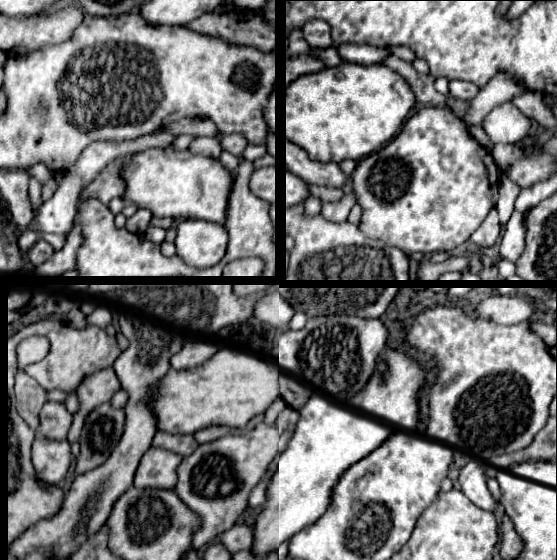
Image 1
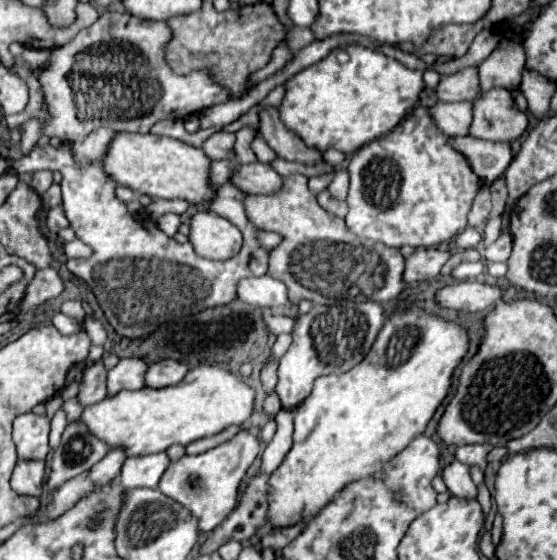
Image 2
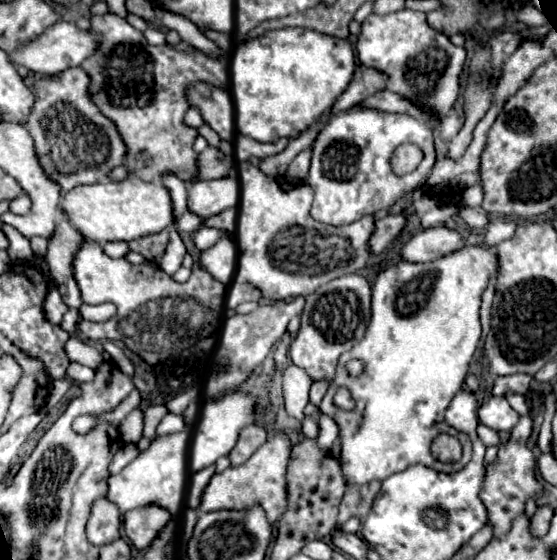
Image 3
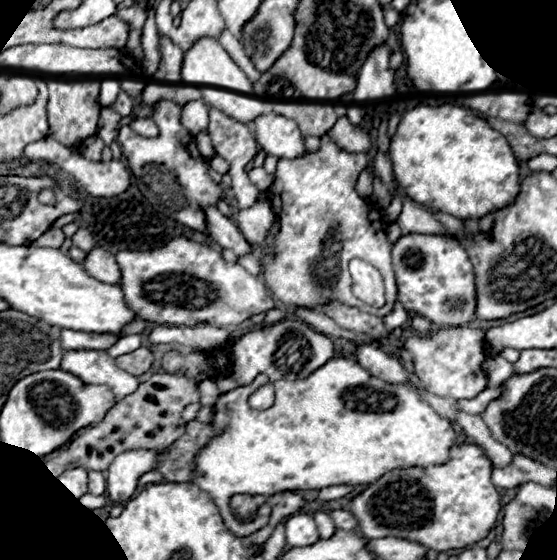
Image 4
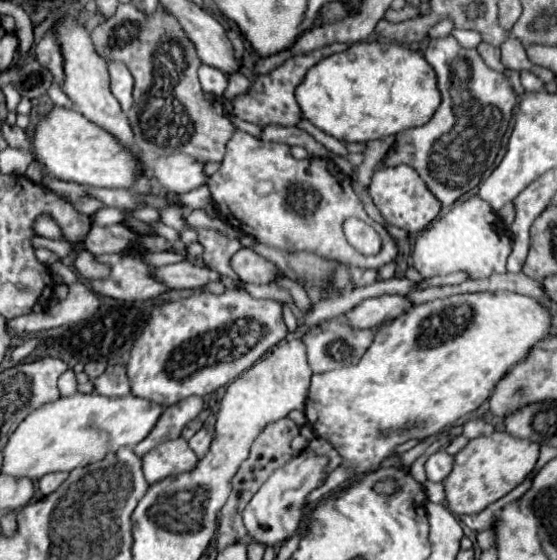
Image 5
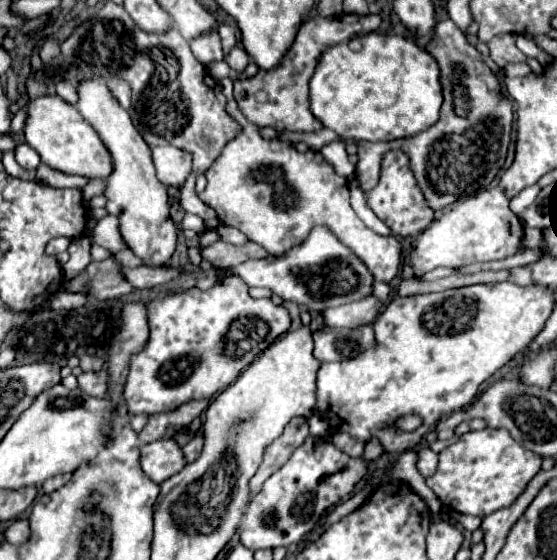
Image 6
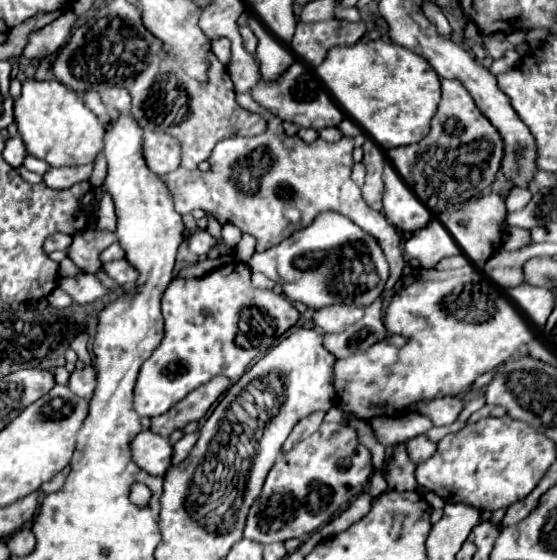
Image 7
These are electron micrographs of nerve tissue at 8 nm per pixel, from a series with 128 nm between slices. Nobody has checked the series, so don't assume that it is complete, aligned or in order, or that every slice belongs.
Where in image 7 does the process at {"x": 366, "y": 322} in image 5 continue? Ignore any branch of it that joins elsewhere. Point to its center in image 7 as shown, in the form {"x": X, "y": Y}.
{"x": 332, "y": 319}

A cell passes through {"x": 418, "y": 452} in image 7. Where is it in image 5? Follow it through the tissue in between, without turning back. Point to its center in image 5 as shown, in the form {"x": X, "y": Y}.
{"x": 439, "y": 465}

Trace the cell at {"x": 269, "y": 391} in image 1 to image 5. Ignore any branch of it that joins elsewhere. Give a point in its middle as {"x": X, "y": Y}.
{"x": 78, "y": 429}

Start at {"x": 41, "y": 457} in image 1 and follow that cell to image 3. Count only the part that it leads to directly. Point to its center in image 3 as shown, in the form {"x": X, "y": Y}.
{"x": 115, "y": 556}

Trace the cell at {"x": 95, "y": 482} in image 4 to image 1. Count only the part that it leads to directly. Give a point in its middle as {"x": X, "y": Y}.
{"x": 238, "y": 539}

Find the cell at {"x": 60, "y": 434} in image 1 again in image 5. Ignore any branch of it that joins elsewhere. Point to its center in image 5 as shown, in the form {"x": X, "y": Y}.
{"x": 11, "y": 494}

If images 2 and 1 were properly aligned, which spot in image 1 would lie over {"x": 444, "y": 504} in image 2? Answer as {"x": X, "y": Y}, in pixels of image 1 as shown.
{"x": 448, "y": 498}

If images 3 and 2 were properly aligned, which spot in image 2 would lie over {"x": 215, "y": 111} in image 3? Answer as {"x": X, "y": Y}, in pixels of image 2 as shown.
{"x": 254, "y": 94}

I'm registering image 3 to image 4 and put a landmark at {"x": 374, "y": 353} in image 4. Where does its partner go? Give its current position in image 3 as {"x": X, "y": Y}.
{"x": 392, "y": 252}

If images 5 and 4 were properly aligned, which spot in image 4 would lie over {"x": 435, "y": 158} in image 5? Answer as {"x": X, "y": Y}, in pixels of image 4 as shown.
{"x": 481, "y": 267}

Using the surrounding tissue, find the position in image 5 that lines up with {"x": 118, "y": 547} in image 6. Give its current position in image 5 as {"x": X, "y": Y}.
{"x": 114, "y": 547}

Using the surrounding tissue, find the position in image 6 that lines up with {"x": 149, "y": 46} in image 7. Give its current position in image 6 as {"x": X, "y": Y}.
{"x": 139, "y": 54}

